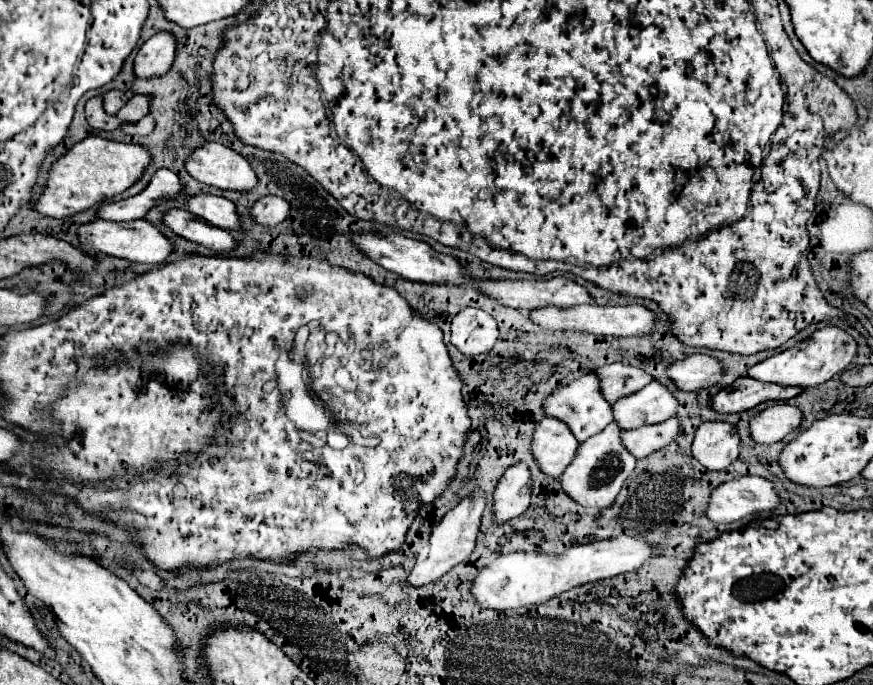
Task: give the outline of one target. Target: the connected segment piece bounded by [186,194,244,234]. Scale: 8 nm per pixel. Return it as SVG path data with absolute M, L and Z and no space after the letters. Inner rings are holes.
M210 194L192 196L188 198L186 204L192 214L204 218L212 226L218 226L236 234L244 232L244 228L240 226L240 214L236 210L236 204L222 196L210 196Z

